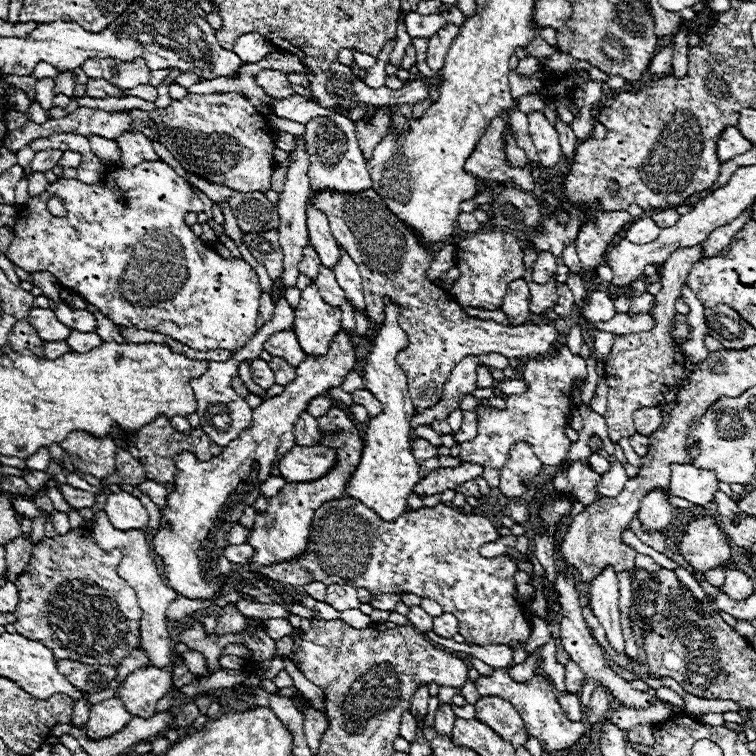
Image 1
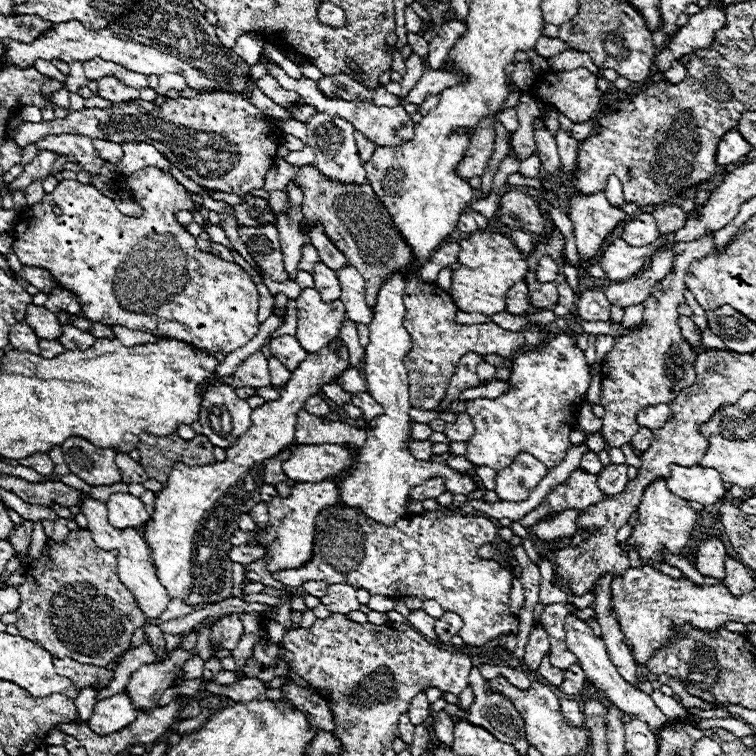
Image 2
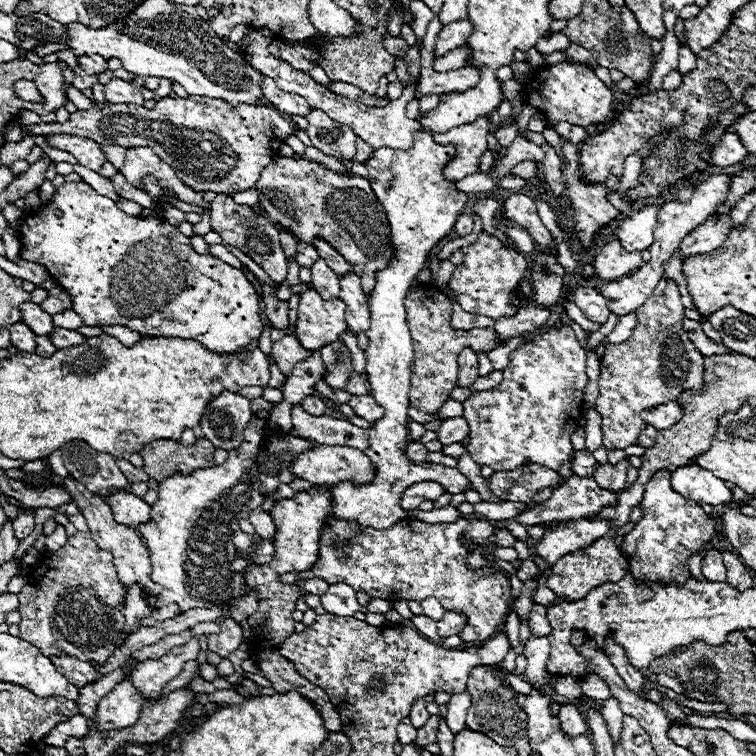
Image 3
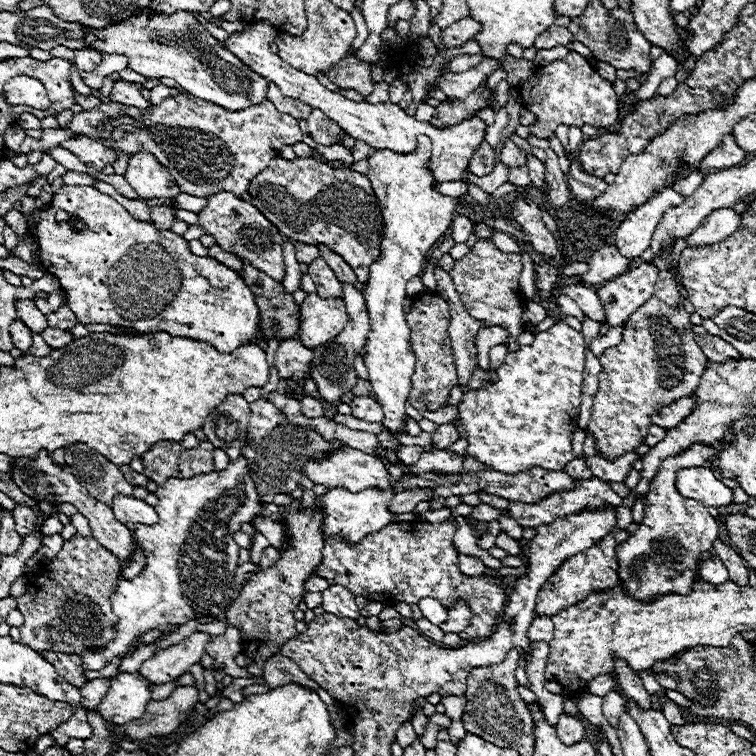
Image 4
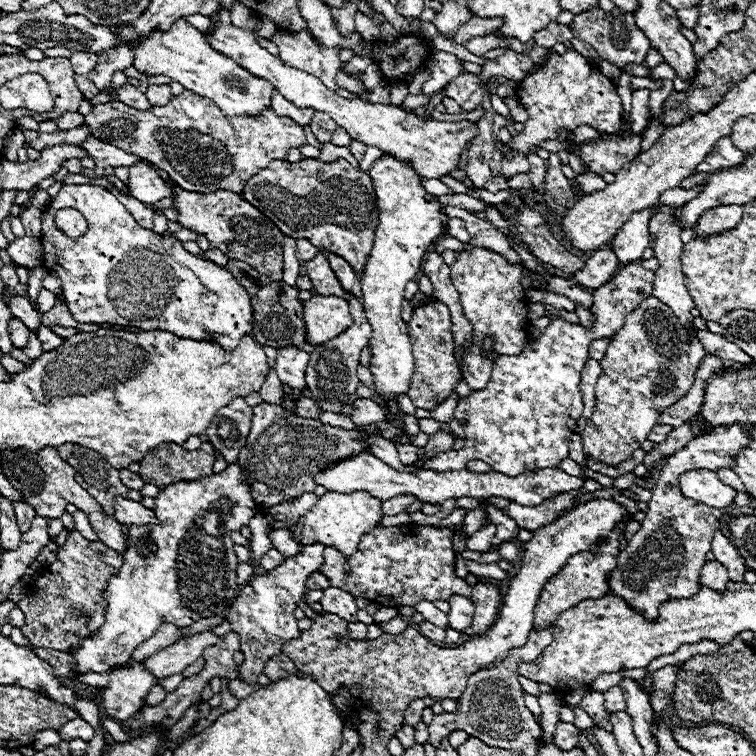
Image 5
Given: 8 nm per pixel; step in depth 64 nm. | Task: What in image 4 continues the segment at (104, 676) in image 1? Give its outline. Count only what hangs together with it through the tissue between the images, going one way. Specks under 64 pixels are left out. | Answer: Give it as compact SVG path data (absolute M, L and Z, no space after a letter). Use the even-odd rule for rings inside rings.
M42 652L42 658L46 658L52 666L56 666L56 672L66 678L76 688L82 688L86 684L84 670L82 670L82 660L76 654L64 654L64 652Z

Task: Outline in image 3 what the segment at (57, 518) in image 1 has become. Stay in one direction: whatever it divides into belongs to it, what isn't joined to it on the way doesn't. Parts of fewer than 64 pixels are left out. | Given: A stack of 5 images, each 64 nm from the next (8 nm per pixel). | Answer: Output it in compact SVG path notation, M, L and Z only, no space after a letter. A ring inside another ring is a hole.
M58 526L50 536L46 536L46 546L44 546L44 550L46 550L48 554L54 554L64 542L66 542L66 530L64 530L64 526Z

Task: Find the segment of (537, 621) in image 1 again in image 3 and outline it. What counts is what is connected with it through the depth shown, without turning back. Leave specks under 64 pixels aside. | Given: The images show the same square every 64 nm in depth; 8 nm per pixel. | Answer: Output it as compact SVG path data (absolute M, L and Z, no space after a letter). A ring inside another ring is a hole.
M531 636L528 642L524 644L524 654L528 658L528 666L526 666L526 682L536 682L532 684L538 690L544 690L544 686L548 684L546 678L546 670L542 670L544 674L536 674L538 666L546 666L546 660L550 654L550 642L547 637Z

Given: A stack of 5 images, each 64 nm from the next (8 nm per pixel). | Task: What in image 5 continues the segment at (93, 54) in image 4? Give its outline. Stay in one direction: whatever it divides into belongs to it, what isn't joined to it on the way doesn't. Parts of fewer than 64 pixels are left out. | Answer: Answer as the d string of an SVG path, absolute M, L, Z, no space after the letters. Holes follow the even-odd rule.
M74 52L74 54L70 56L70 62L72 62L76 74L88 74L90 70L94 70L96 60L98 60L98 56L86 54L86 52Z

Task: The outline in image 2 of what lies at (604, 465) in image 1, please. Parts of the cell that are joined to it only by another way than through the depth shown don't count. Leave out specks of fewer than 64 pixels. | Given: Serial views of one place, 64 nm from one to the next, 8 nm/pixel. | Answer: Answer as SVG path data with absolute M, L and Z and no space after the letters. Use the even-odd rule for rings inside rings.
M586 452L584 456L582 456L582 460L580 460L580 468L584 470L584 472L592 472L592 474L598 474L598 470L602 470L602 462L598 460L598 456L594 454L594 452Z

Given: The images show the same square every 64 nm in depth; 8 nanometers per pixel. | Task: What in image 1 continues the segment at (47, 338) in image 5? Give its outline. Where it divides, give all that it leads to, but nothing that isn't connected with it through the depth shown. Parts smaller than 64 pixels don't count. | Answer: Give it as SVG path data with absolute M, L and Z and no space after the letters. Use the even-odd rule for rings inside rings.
M70 328L70 336L66 338L66 344L72 350L90 350L90 348L102 344L102 340L96 332L78 332L78 330Z

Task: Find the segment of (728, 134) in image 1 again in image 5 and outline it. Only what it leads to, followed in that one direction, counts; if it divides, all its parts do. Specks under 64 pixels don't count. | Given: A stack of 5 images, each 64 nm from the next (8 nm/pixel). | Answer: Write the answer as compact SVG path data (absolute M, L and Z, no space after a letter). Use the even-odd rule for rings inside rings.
M726 136L726 138L720 138L716 142L714 150L708 154L708 158L702 164L698 164L694 174L696 172L716 172L716 170L722 170L722 168L734 168L742 162L744 162L744 152L734 148L730 138Z

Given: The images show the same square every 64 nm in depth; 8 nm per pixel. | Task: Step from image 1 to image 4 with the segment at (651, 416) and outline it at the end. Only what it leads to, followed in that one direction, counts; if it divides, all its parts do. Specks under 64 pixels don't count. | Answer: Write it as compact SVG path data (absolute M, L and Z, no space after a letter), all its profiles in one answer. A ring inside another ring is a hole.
M690 394L686 398L678 398L678 402L672 402L670 406L666 406L666 410L660 410L654 416L654 424L662 426L662 428L674 428L680 422L684 422L684 418L690 416L694 408L696 408L694 394Z

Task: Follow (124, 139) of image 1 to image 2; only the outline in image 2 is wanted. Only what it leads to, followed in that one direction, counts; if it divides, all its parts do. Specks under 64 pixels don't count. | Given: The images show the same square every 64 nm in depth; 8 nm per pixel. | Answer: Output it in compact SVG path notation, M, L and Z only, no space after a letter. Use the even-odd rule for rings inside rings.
M128 142L128 144L122 144L122 150L124 150L124 156L118 162L118 168L126 176L134 174L136 170L148 168L148 166L156 166L160 170L170 172L168 160L154 146L150 146L150 144L144 144L144 142Z

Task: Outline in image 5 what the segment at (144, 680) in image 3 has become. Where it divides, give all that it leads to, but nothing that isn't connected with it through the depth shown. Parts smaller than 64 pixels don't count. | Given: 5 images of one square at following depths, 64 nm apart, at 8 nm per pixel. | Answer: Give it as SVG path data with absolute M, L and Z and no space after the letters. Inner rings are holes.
M202 632L190 638L184 638L168 648L158 650L146 660L146 666L156 674L156 678L168 678L172 674L180 674L186 666L198 660L208 646L216 646L220 636L214 632Z

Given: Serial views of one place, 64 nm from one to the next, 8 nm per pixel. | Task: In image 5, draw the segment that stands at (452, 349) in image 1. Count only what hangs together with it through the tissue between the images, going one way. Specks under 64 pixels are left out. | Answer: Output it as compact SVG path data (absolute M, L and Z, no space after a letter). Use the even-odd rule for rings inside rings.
M304 158L300 162L270 162L246 182L242 198L262 210L286 236L308 238L316 248L338 254L354 266L358 274L372 250L374 230L378 226L378 208L372 180L366 172L350 166L344 158L322 162ZM434 300L414 310L412 324L408 326L410 342L412 342L412 354L414 354L414 374L410 378L408 396L414 402L416 408L434 410L438 404L442 404L452 392L456 384L462 379L460 366L453 359L451 320L448 308Z

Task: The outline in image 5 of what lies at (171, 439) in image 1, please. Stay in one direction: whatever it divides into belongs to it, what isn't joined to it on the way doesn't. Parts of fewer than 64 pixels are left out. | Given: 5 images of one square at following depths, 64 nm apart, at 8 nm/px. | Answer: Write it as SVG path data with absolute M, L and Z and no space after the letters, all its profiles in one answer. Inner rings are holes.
M204 442L200 450L186 450L182 446L156 446L140 460L138 476L146 484L166 488L172 482L192 482L212 474L214 448Z

